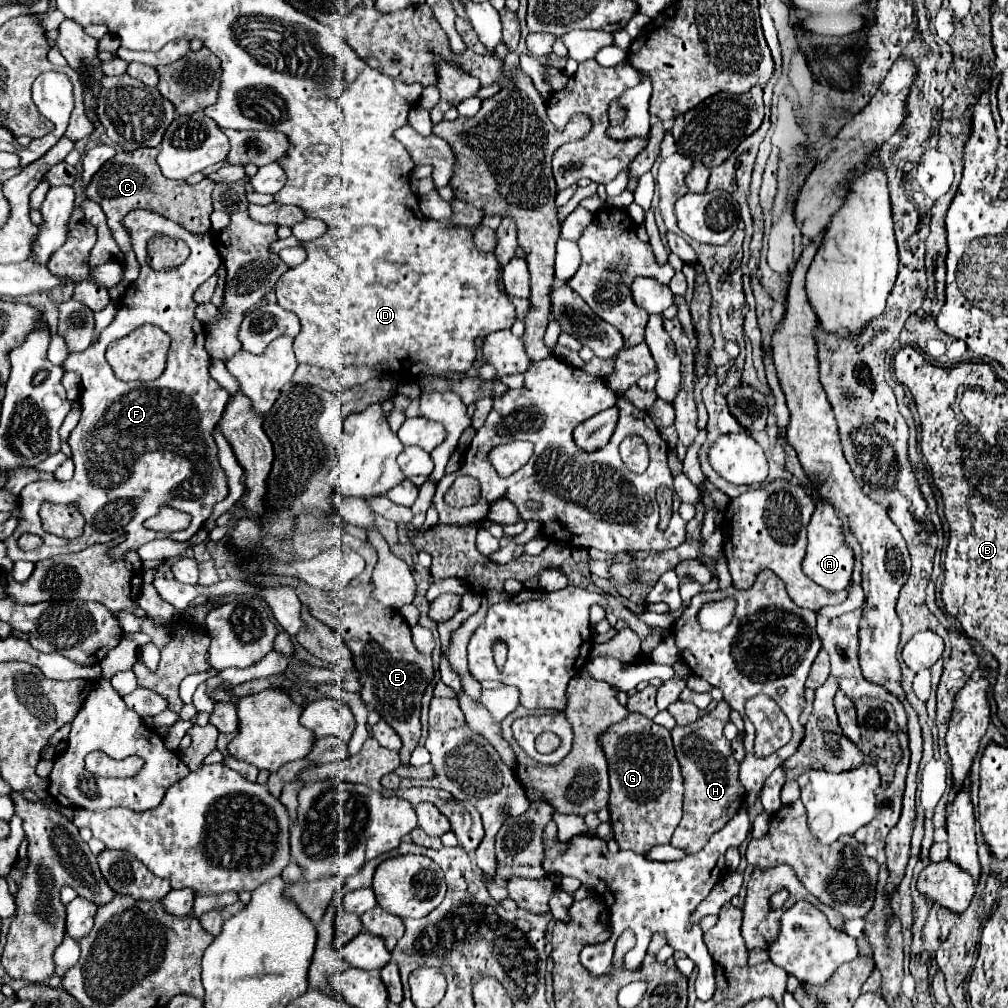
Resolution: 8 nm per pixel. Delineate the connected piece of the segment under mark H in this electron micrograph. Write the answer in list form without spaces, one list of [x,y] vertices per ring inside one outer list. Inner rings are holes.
[[[722,699],[716,709],[706,713],[702,719],[672,729],[676,759],[680,763],[680,771],[684,777],[684,817],[672,835],[672,845],[688,849],[690,853],[698,853],[714,835],[714,831],[722,829],[732,815],[744,803],[744,787],[738,781],[738,761],[732,755],[730,741],[724,737],[722,729],[730,719],[730,705]]]

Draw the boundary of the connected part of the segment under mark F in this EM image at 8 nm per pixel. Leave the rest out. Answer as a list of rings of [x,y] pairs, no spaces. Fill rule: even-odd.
[[[146,209],[130,211],[122,221],[132,249],[142,265],[140,277],[126,289],[114,321],[100,333],[100,341],[82,351],[70,353],[64,361],[64,369],[72,369],[82,377],[82,415],[78,421],[78,467],[74,477],[66,483],[54,481],[34,481],[26,485],[20,493],[20,519],[14,535],[4,539],[8,545],[8,557],[12,561],[44,561],[56,553],[76,553],[94,543],[108,543],[122,533],[136,539],[136,549],[156,537],[170,537],[174,541],[186,541],[196,531],[202,529],[204,521],[210,517],[212,507],[226,499],[228,485],[222,467],[218,465],[216,443],[212,439],[212,429],[222,417],[222,411],[230,395],[210,377],[210,357],[204,349],[204,325],[196,319],[194,301],[196,289],[218,271],[222,259],[216,245],[212,247],[212,235],[194,235],[178,223]],[[164,233],[186,241],[190,247],[190,257],[172,269],[154,271],[146,261],[146,243],[152,235]],[[140,325],[158,325],[170,335],[170,351],[164,373],[156,381],[120,381],[104,353],[110,341],[120,339]],[[44,499],[56,503],[76,501],[78,509],[86,517],[84,535],[78,539],[64,539],[50,535],[42,529],[38,509]],[[162,507],[172,507],[176,511],[192,515],[192,523],[182,533],[160,533],[148,531],[142,523],[148,517],[160,513]],[[22,533],[36,533],[44,539],[42,547],[36,551],[20,551],[16,539]]]

